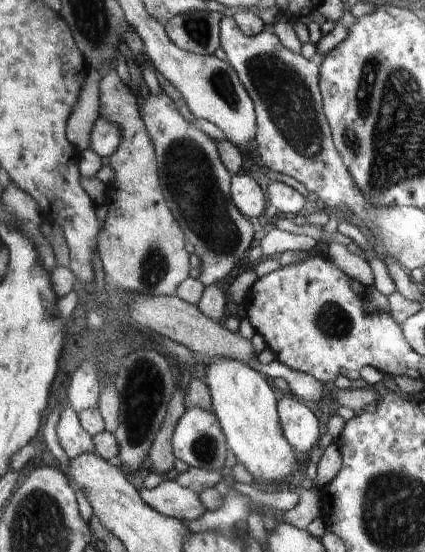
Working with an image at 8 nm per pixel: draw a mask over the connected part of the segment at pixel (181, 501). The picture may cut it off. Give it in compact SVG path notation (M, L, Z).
M163 481L154 489L143 487L140 491L145 502L153 508L181 520L196 521L206 511L197 491L189 490L179 482Z

